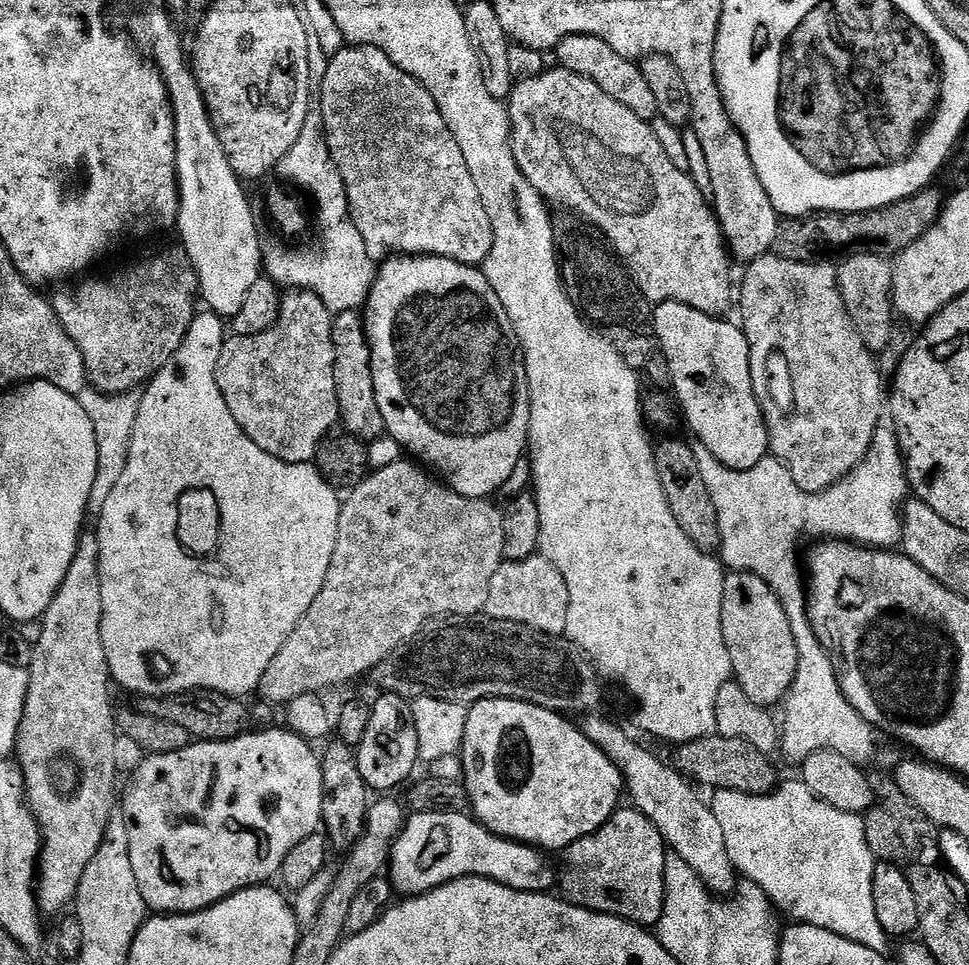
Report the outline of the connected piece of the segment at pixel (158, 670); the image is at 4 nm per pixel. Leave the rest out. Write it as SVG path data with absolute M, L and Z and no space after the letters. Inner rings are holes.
M211 310L197 311L196 317L190 322L190 330L186 330L186 338L182 346L166 362L162 371L152 377L150 383L143 389L138 406L137 420L134 422L132 440L128 446L128 461L122 478L118 481L118 487L122 492L124 488L130 490L146 490L152 494L154 502L158 502L164 496L164 580L156 580L156 570L148 570L146 574L140 574L138 578L138 556L100 556L100 585L102 586L102 646L106 646L106 662L108 674L113 681L116 680L128 692L137 692L137 697L146 696L177 696L180 692L221 692L223 696L239 697L240 692L255 693L262 682L262 674L274 662L278 650L290 638L290 634L298 626L298 622L310 610L314 598L322 590L326 582L326 574L332 565L334 558L334 546L338 538L338 522L340 521L340 505L342 503L337 489L333 488L320 473L315 463L291 464L282 462L266 450L257 446L251 438L234 422L234 414L230 414L230 406L226 406L226 398L222 398L222 390L218 390L216 371L218 370L218 358L222 354L222 346L226 339L225 317ZM164 464L164 490L160 492L156 486L154 496L154 467ZM196 484L204 484L204 488L212 488L216 492L216 500L220 500L220 508L224 508L224 536L220 536L220 548L216 548L216 560L212 564L201 564L200 554L194 554L188 547L181 535L176 534L176 527L182 524L182 501Z

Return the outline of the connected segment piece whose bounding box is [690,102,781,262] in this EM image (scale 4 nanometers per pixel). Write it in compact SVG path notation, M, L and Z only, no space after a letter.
M720 102L715 108L716 113L704 120L705 105L693 104L690 124L706 152L713 186L710 203L716 213L716 221L720 223L724 243L735 259L737 256L743 262L751 262L772 252L772 243L776 240L781 217L754 170L754 162L748 153L744 136L732 125L726 106Z

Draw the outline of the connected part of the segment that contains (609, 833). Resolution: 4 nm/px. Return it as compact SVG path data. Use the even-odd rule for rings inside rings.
M631 806L624 807L613 812L593 836L583 836L563 849L563 895L591 912L605 912L634 924L654 926L662 918L664 909L666 845L650 818Z

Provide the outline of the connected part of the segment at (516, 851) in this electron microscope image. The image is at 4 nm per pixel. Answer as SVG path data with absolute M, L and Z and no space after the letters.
M418 812L407 817L404 827L391 845L390 883L401 897L420 896L423 892L433 892L451 880L479 878L493 880L507 888L519 892L542 892L545 894L557 887L558 872L552 869L545 853L531 844L519 844L517 840L507 840L504 836L495 836L479 820L462 812Z

